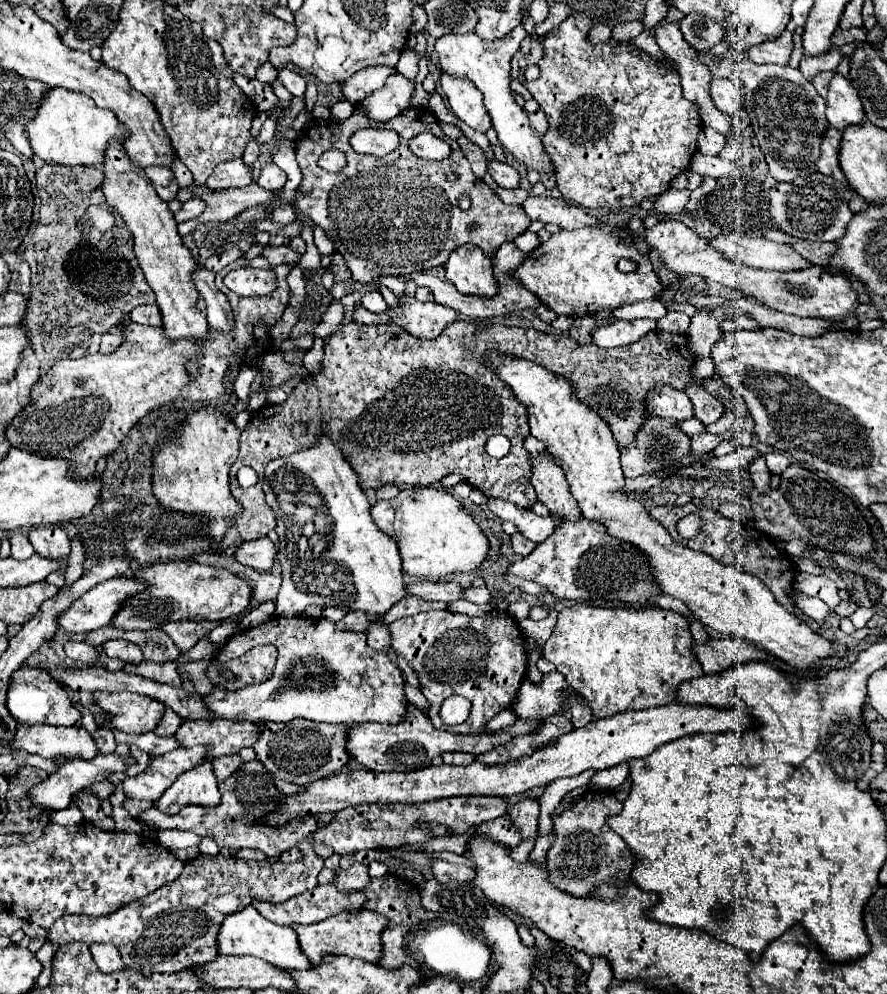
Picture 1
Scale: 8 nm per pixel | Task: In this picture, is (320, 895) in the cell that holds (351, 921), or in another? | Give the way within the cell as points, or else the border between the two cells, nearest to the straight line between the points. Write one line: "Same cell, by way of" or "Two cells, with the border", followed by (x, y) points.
Two cells, with the border (291, 925), (294, 923), (314, 924), (337, 915), (339, 912), (358, 911), (358, 909), (364, 907)

